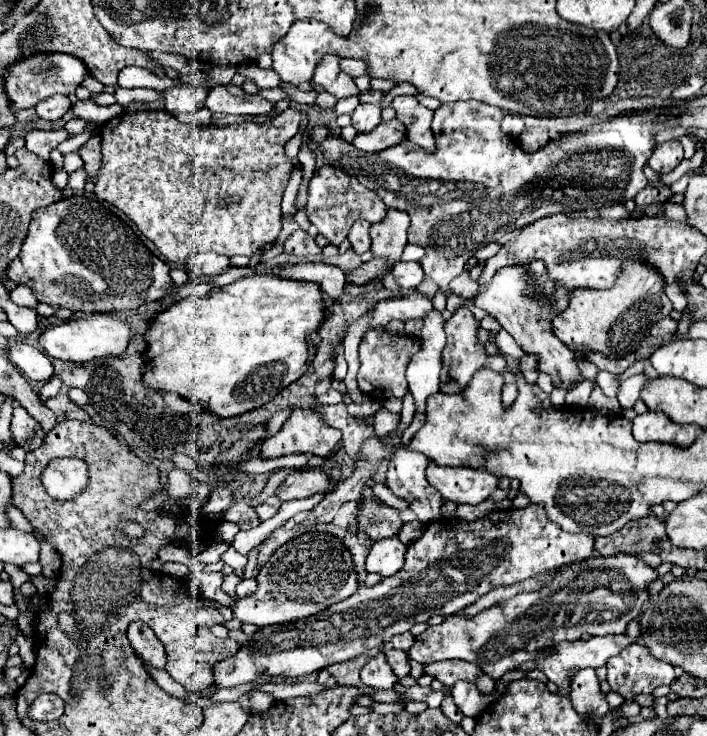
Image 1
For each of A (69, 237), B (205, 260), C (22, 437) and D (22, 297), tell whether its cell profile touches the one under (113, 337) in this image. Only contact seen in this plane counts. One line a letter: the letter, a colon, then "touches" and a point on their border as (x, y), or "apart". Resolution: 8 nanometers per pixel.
A: touches (108, 311)
B: apart
C: apart
D: apart

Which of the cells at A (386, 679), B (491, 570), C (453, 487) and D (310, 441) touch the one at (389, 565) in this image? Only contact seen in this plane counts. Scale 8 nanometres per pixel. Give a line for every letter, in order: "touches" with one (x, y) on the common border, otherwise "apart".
A: apart
B: touches (402, 565)
C: apart
D: apart

